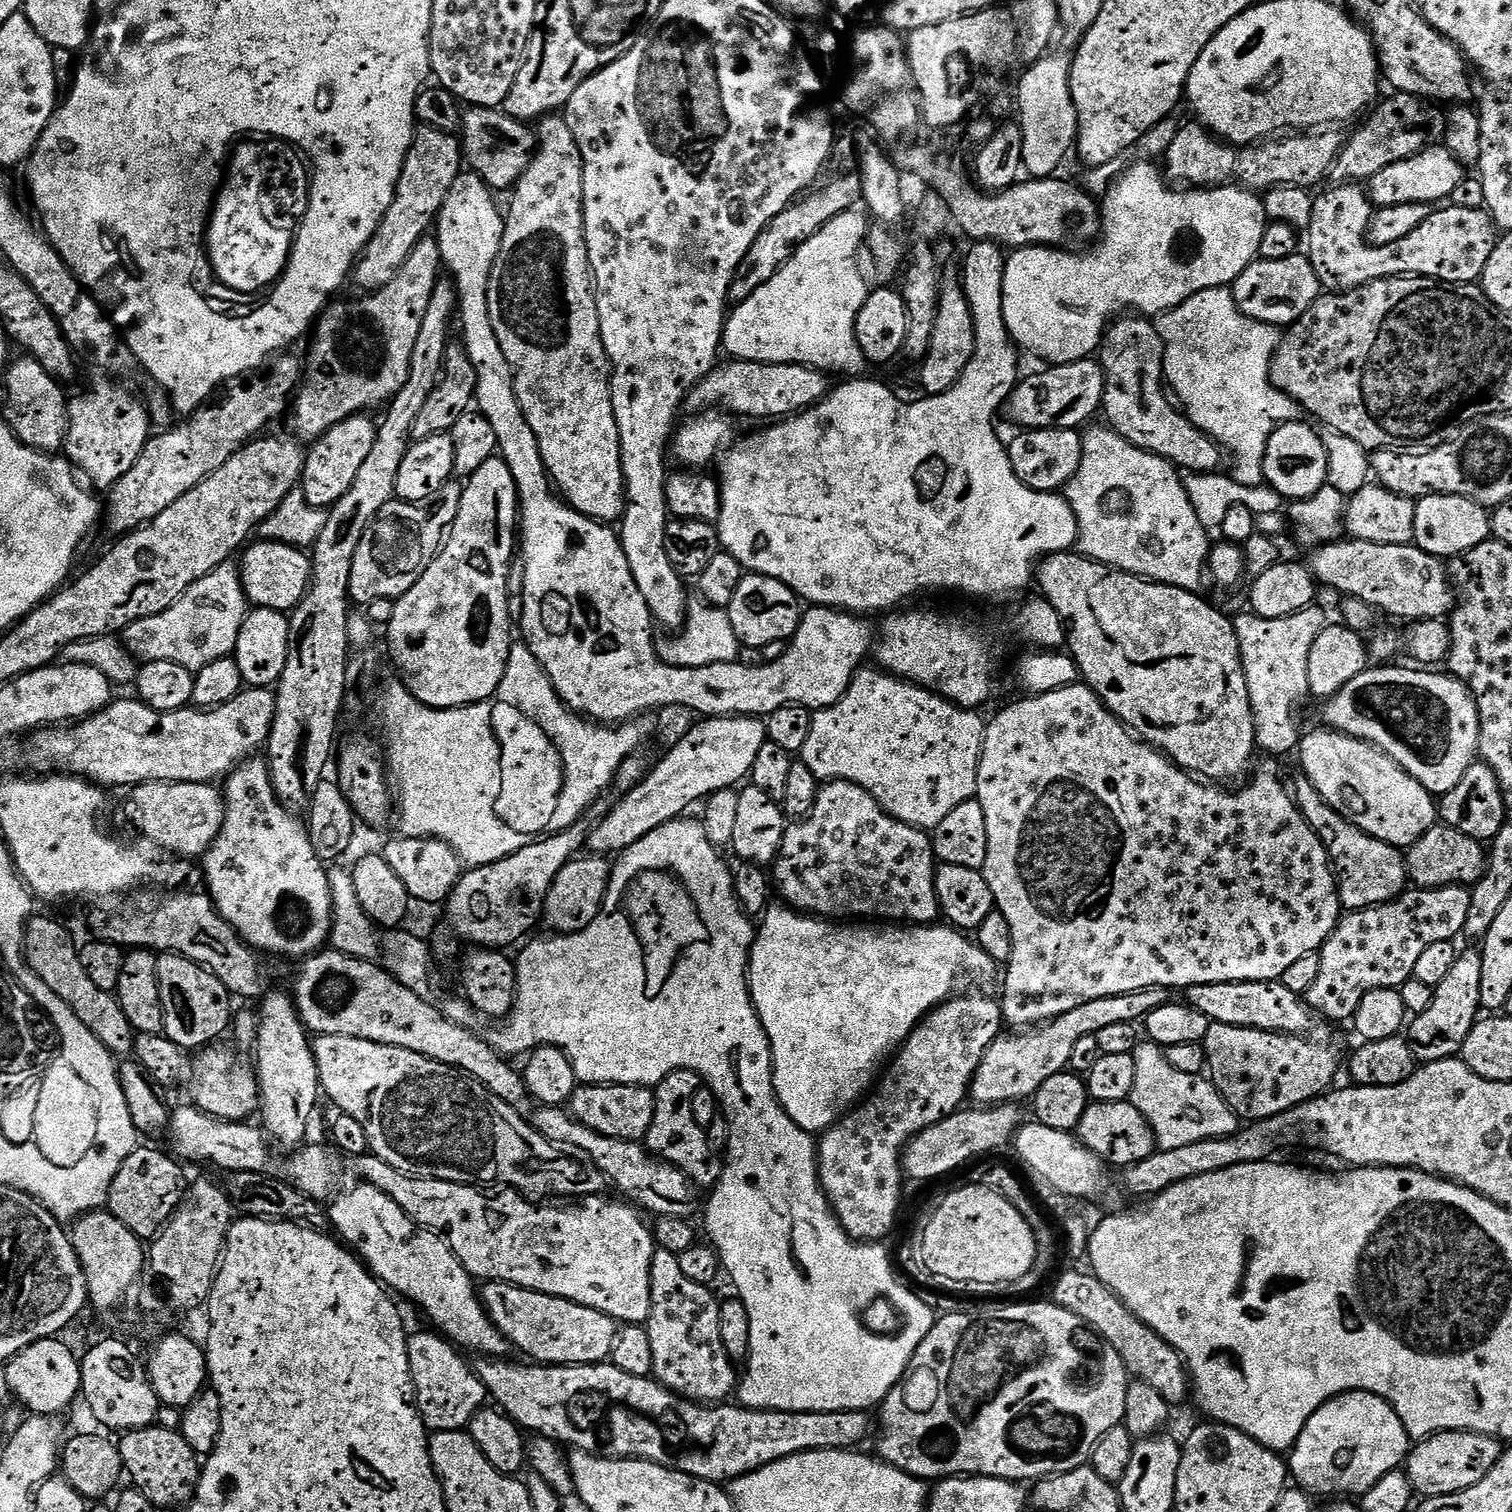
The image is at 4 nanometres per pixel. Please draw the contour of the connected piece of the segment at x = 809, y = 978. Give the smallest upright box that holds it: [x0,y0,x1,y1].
[748,902,994,1134]

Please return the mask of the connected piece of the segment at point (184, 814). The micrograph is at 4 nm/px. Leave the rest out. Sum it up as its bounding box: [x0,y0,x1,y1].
[131,780,224,857]

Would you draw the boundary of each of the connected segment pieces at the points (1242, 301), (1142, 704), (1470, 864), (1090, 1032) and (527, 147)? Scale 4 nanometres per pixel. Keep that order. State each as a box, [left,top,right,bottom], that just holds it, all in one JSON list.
[[1230,254,1322,326],[1034,550,1258,782],[1406,822,1486,888],[970,986,1174,1106],[460,106,538,192]]

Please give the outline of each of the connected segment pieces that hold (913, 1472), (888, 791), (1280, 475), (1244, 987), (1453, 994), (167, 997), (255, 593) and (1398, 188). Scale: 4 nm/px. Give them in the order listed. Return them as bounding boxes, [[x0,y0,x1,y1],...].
[[876,1302,1130,1482],[798,667,985,830],[1264,419,1328,502],[1186,980,1314,1034],[1406,951,1482,1065],[157,952,234,1050],[239,539,312,614],[1366,146,1466,208]]

